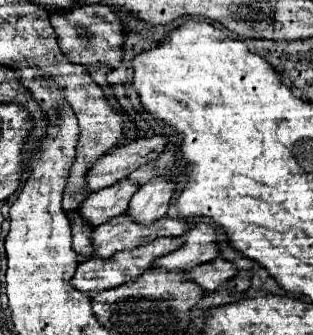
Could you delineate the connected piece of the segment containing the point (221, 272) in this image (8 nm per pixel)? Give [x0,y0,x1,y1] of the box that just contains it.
[186,258,238,292]

